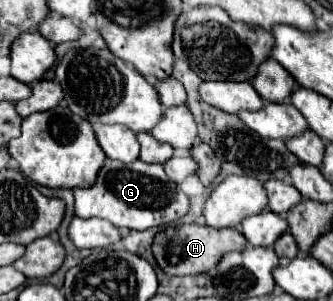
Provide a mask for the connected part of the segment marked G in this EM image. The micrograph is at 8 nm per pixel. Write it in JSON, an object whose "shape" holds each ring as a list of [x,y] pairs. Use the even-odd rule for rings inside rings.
{"shape":[[[107,160],[99,172],[97,182],[83,190],[75,188],[75,214],[81,218],[103,218],[109,220],[117,228],[131,230],[147,230],[153,226],[165,226],[179,218],[183,218],[189,210],[187,194],[175,182],[167,178],[163,164],[145,164],[135,160],[125,166],[117,160]]]}

